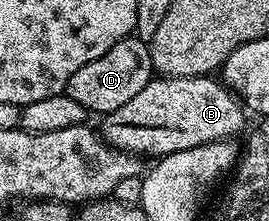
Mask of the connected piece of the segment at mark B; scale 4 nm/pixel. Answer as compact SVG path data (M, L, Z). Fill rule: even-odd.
M211 75L152 77L137 97L102 116L101 134L108 145L119 151L130 151L140 157L162 157L197 145L234 140L234 135L247 123L243 111L244 104Z

